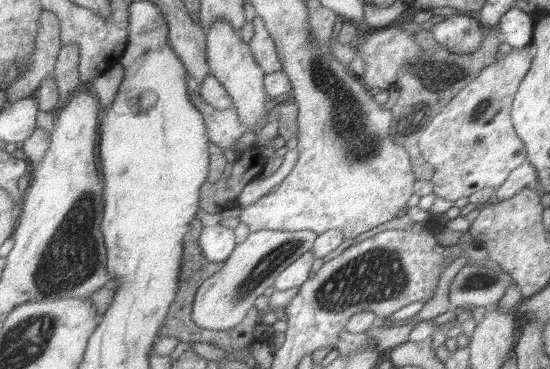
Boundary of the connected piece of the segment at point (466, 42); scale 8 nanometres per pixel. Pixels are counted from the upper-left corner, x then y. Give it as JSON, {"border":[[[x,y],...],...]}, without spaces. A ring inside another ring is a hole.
{"border":[[[447,17],[439,23],[435,23],[429,33],[437,43],[449,49],[449,53],[455,55],[467,55],[477,49],[485,37],[485,27],[471,17]]]}

